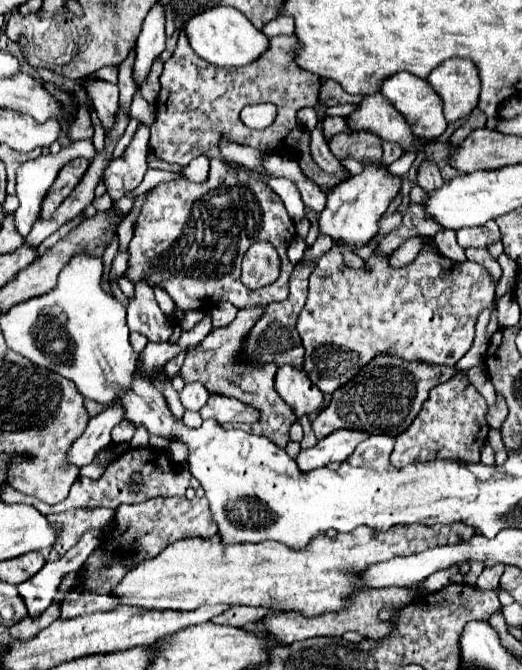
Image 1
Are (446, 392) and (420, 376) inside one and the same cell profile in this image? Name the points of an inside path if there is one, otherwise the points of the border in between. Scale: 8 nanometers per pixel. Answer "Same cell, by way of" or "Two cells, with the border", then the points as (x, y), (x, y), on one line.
Two cells, with the border (395, 437), (407, 432), (415, 417), (420, 413), (422, 404), (428, 399), (431, 389), (434, 389), (441, 383), (446, 383), (461, 372)

